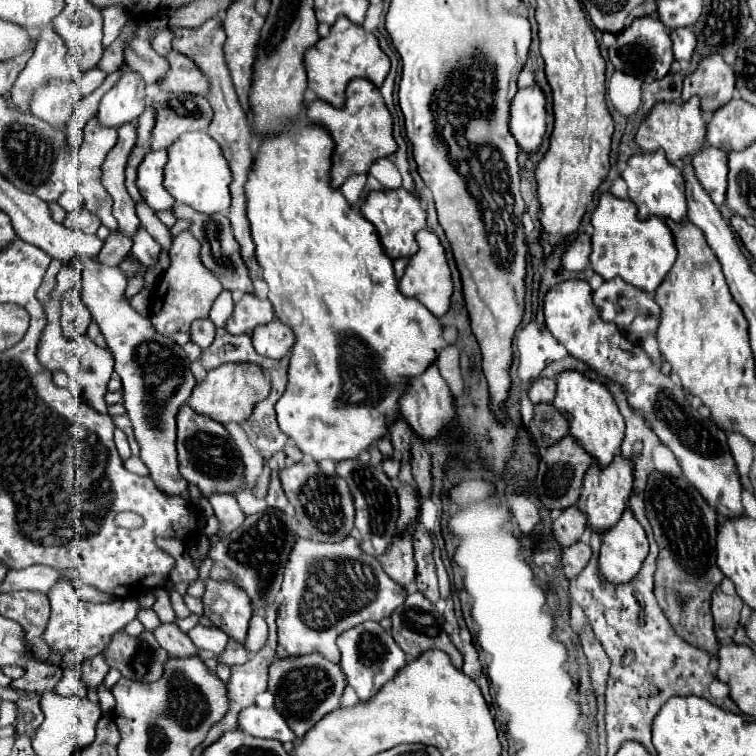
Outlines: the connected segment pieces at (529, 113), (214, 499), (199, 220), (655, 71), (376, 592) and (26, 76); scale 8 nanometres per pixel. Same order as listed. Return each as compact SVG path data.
M540 86L518 90L510 106L510 132L524 154L538 152L546 132L546 98Z
M214 494L210 496L210 504L214 508L214 514L220 518L222 526L224 526L224 536L228 536L232 530L236 530L242 522L244 522L244 514L240 512L236 498L230 494Z
M174 204L174 214L176 218L190 218L192 220L192 226L190 226L190 232L200 240L202 244L202 250L200 250L200 256L202 256L202 262L204 266L222 282L224 290L240 290L240 292L252 292L254 286L252 286L252 280L248 276L248 268L240 256L240 246L236 242L236 238L232 236L232 226L230 226L230 220L224 216L224 214L202 214L202 212L190 212L188 206L184 204Z
M636 18L624 32L620 32L616 36L616 44L608 48L608 58L612 62L612 66L624 74L636 76L642 82L650 82L650 80L658 80L664 78L670 70L670 64L674 60L672 56L672 42L668 36L668 28L658 20L658 18Z
M348 536L338 544L314 542L298 538L290 554L290 566L284 570L282 582L284 602L278 606L278 658L304 656L312 652L324 654L332 662L340 662L336 638L344 630L374 620L390 618L406 600L406 588L400 588L380 568L380 560L368 556L360 544Z
M52 26L40 30L32 58L20 72L14 88L6 94L14 108L28 112L28 100L32 96L32 90L48 78L70 78L68 66L62 66L66 50L68 46L64 44L64 40L60 40L60 36L56 36L56 32L52 32Z

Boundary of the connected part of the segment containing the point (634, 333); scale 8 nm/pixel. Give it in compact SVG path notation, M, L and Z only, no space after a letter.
M620 278L608 280L594 292L594 304L600 312L600 318L604 322L616 324L628 340L642 344L648 336L656 336L656 328L660 326L660 306L656 304L656 300L652 296L648 296L640 288L626 284Z

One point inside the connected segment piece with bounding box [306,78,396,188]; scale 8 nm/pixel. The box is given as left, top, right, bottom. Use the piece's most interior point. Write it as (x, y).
(362, 129)

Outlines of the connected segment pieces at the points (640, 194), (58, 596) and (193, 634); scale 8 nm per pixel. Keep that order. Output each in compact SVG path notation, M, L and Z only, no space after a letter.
M642 152L628 160L622 178L628 184L630 200L638 206L638 218L648 220L652 216L658 218L672 218L678 224L688 224L688 204L686 204L686 184L682 170L672 166L664 152Z
M60 578L48 592L50 598L50 620L46 624L46 630L42 634L42 640L48 644L48 648L54 654L66 654L68 650L78 648L84 658L94 658L98 656L110 642L110 636L124 628L128 622L132 622L136 618L138 612L138 600L134 598L124 598L124 600L114 600L110 604L94 604L94 602L84 602L74 586L70 578Z
M194 626L188 632L188 636L196 644L196 648L210 650L212 654L222 652L224 650L224 644L228 644L228 636L224 636L224 632L212 630L212 628L204 628L204 626Z

